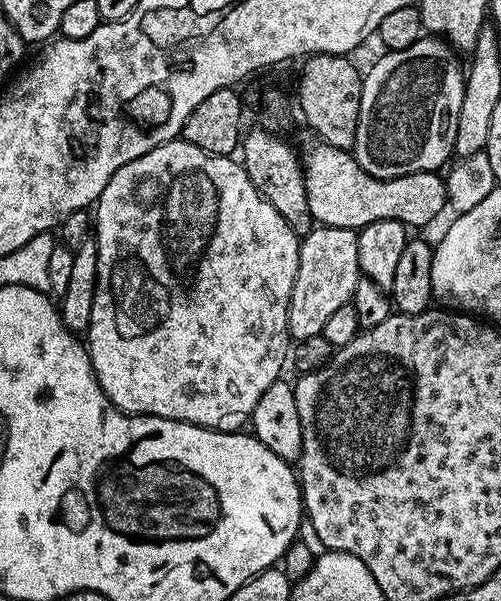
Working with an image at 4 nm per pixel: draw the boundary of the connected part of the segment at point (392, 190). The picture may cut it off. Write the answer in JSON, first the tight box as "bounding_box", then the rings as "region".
{"bounding_box":[300,139,447,230],"region":[[[318,139],[300,153],[307,203],[318,225],[360,230],[380,219],[400,221],[407,227],[426,225],[447,208],[446,183],[441,172],[409,173],[387,181],[368,175],[358,166],[353,152]]]}

